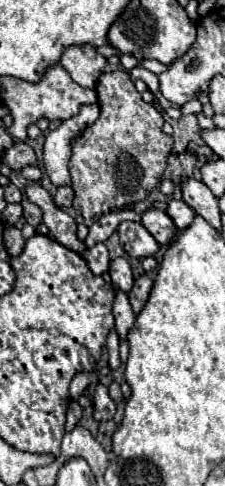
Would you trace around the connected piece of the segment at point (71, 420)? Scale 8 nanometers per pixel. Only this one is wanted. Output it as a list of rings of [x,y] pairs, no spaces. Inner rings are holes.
[[[71,401],[69,403],[69,409],[67,409],[67,421],[65,421],[65,431],[71,431],[77,421],[81,419],[81,405],[77,401]]]

